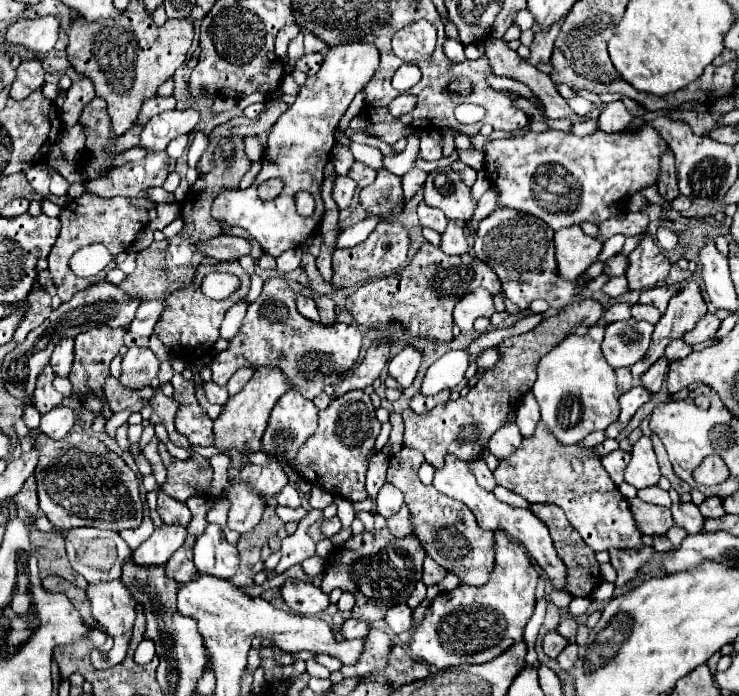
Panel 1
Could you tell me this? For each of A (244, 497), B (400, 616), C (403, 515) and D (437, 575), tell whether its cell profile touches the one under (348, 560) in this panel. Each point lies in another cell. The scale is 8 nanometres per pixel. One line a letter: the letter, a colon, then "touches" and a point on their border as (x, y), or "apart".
A: apart
B: touches (392, 606)
C: touches (394, 534)
D: touches (422, 567)

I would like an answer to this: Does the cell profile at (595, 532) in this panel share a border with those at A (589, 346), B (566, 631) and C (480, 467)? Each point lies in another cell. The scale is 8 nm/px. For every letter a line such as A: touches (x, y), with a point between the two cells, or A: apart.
A: touches (555, 436)
B: apart
C: touches (494, 478)

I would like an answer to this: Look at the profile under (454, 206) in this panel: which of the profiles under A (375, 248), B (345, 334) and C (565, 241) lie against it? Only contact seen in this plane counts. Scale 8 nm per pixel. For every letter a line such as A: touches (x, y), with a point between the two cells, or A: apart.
A: apart
B: apart
C: apart

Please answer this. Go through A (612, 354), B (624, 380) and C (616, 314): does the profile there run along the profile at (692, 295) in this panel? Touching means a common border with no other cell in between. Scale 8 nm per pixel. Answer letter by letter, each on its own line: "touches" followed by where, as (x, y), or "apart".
A: touches (647, 349)
B: touches (632, 375)
C: apart

